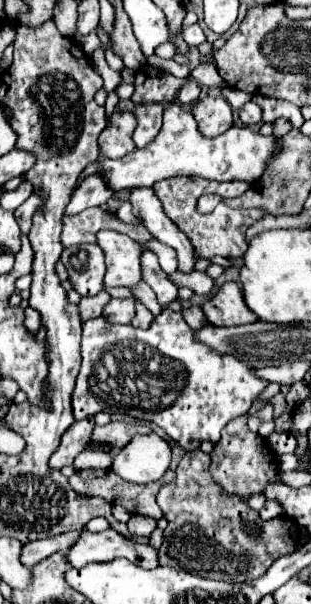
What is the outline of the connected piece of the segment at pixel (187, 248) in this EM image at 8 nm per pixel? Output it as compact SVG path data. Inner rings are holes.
M151 187L147 189L131 189L131 205L133 205L133 215L143 221L143 225L151 231L151 235L173 247L177 251L177 271L181 273L191 273L195 271L195 249L191 241L187 241L187 235L177 229L177 225L163 213L161 203L155 197L155 191Z

